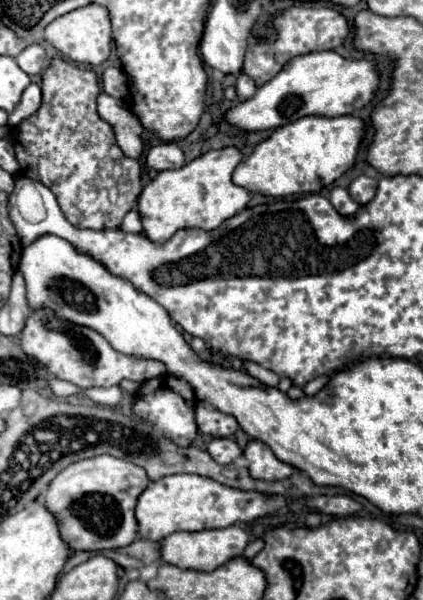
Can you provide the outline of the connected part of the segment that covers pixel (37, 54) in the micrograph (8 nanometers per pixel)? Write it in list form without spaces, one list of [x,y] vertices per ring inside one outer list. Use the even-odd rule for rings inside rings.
[[[29,45],[17,59],[17,65],[27,73],[27,75],[39,75],[47,67],[47,57],[45,49],[41,45]]]

